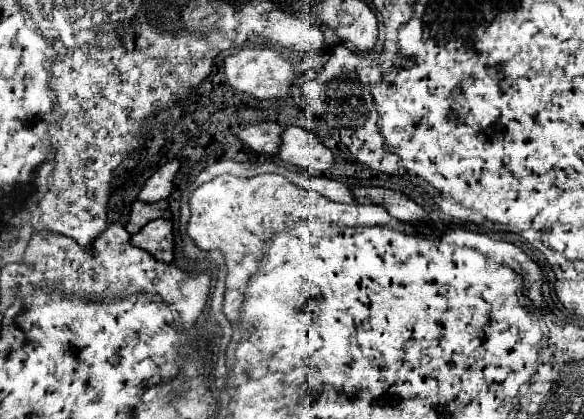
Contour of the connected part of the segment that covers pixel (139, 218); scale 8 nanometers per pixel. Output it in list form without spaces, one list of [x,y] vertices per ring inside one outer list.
[[[134,201],[132,203],[132,213],[126,223],[128,233],[138,233],[148,221],[160,219],[160,217],[170,217],[168,213],[168,201],[158,201],[158,203],[144,203],[144,201]]]

